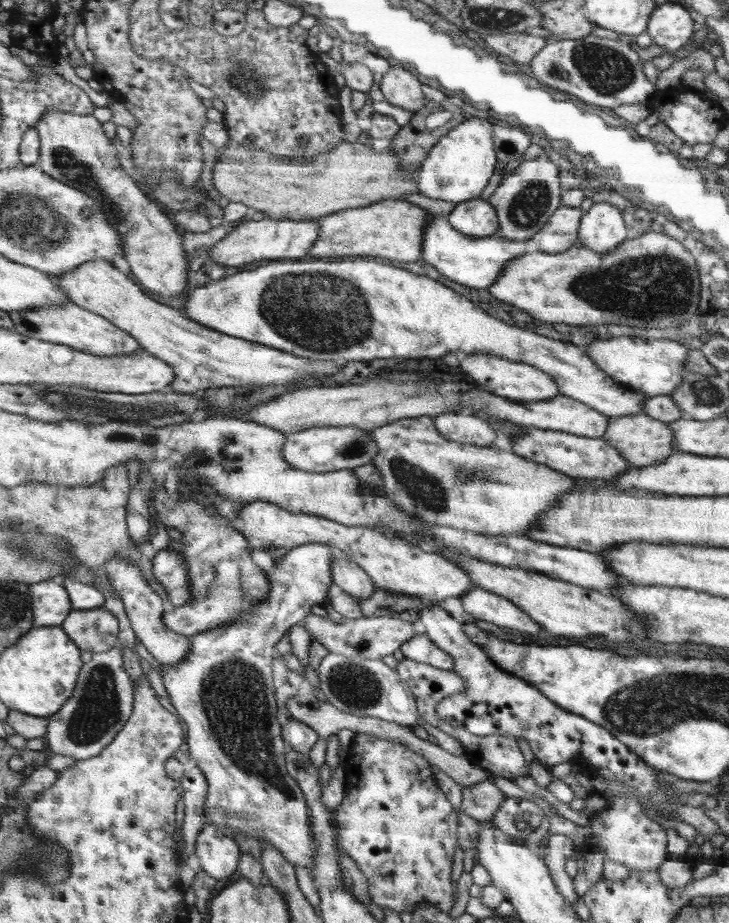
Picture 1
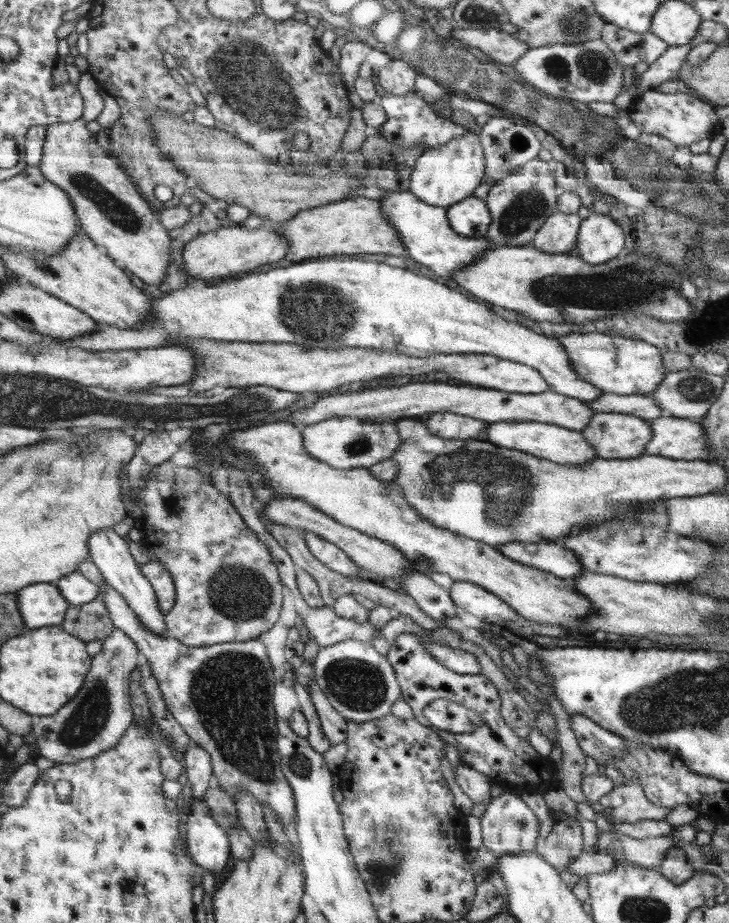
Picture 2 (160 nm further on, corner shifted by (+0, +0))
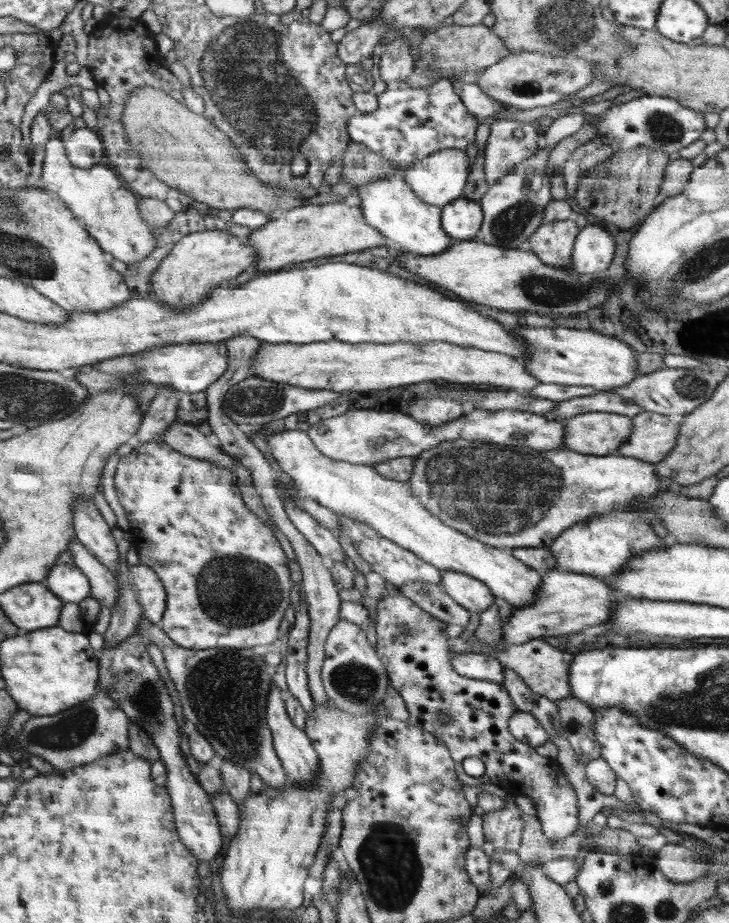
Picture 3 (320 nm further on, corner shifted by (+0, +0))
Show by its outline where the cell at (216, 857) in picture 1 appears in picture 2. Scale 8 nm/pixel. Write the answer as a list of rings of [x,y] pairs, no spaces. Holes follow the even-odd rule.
[[[192,801],[186,822],[186,844],[190,857],[205,870],[222,870],[230,860],[228,838],[222,827],[209,815],[206,801]]]

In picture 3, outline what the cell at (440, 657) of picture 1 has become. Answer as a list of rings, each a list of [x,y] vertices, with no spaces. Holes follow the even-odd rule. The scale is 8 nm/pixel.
[[[464,652],[451,654],[450,660],[452,661],[453,669],[457,673],[470,679],[488,680],[497,684],[502,683],[504,680],[503,665],[491,655]]]

